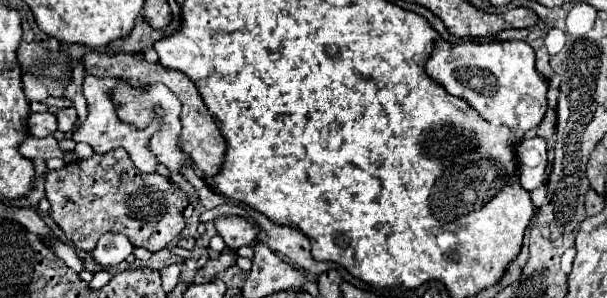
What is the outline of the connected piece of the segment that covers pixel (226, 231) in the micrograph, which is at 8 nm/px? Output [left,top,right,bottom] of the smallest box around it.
[213,216,257,250]

